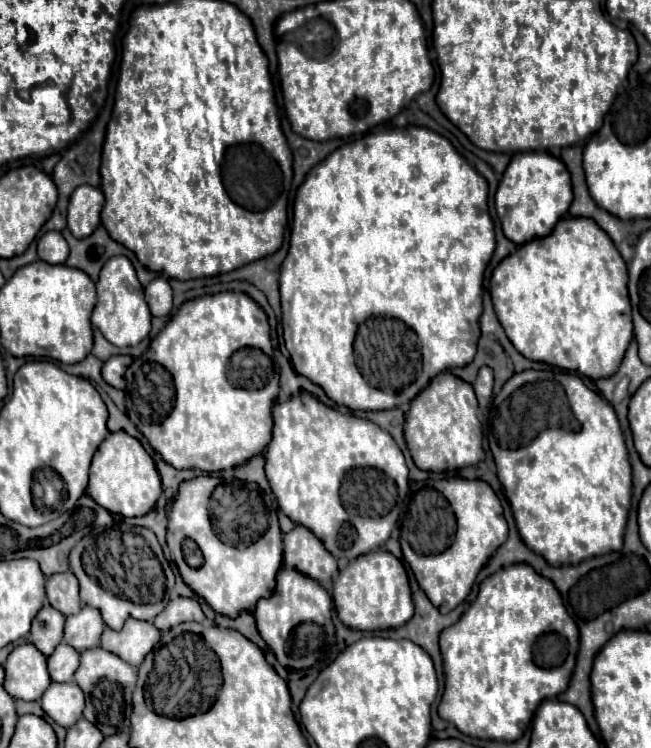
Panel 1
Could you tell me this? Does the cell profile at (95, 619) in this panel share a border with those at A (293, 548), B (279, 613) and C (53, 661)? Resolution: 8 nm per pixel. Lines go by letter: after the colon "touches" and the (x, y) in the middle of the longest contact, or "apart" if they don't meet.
A: apart
B: apart
C: touches (71, 646)

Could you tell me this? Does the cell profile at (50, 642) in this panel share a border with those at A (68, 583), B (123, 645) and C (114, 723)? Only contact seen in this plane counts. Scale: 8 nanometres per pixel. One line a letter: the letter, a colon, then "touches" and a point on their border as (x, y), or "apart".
A: touches (55, 609)
B: apart
C: apart

